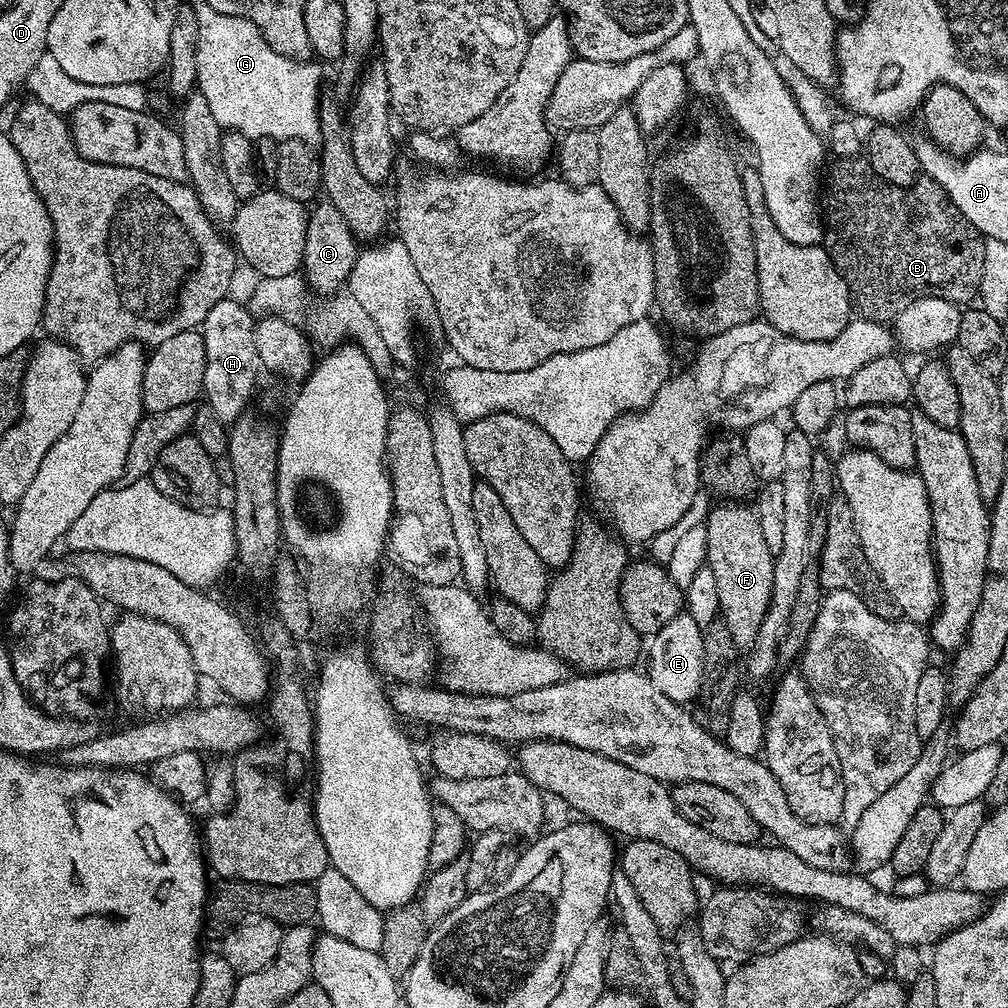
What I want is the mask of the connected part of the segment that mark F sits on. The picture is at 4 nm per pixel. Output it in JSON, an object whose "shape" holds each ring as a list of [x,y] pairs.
{"shape":[[[720,502],[703,525],[708,556],[706,567],[714,573],[718,585],[719,617],[726,622],[737,649],[747,650],[758,638],[762,618],[772,605],[775,555],[762,539],[762,526],[758,526],[755,511],[747,503]]]}

